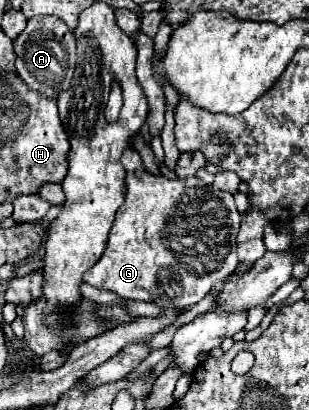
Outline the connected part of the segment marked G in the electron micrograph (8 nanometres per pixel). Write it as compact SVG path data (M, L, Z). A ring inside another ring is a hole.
M132 148L122 154L122 166L126 172L132 172L126 174L126 200L116 212L104 254L84 274L84 282L100 290L112 290L122 298L144 300L162 308L174 308L176 304L190 306L200 302L218 280L224 280L238 266L236 234L240 228L240 212L236 210L232 194L214 190L198 178L168 180L164 176L152 176L144 168L140 154ZM188 190L194 190L194 204L184 204Z

